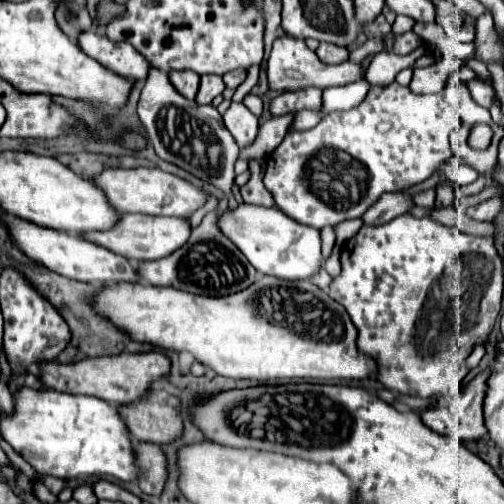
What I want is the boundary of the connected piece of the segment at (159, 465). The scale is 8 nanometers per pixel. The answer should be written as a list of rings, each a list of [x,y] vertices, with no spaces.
[[[144,442],[136,444],[136,458],[142,466],[142,482],[138,482],[142,492],[150,496],[160,496],[168,478],[168,460],[162,448],[146,446]]]

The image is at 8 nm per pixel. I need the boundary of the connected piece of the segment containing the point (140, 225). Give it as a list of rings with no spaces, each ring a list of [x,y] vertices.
[[[122,214],[122,222],[118,222],[118,226],[114,226],[114,230],[102,232],[102,234],[88,234],[82,238],[98,242],[100,246],[114,250],[116,254],[126,254],[126,258],[130,258],[132,262],[146,262],[146,260],[158,260],[158,258],[170,256],[172,252],[182,248],[188,242],[190,232],[192,232],[190,222],[184,218]]]

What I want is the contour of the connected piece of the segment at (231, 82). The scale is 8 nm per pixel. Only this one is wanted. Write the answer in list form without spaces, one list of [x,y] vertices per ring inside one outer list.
[[[238,68],[238,70],[234,70],[234,72],[228,72],[228,74],[224,74],[222,76],[224,80],[226,80],[226,84],[228,84],[228,88],[232,88],[232,90],[236,90],[244,80],[246,80],[246,70],[244,68]]]

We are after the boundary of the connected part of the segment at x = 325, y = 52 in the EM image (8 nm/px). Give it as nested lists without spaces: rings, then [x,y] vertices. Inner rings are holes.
[[[320,42],[320,46],[318,46],[316,54],[318,54],[318,58],[322,58],[322,62],[338,64],[338,62],[348,60],[350,50],[348,50],[348,48],[338,48],[338,46],[330,44],[330,42]]]

